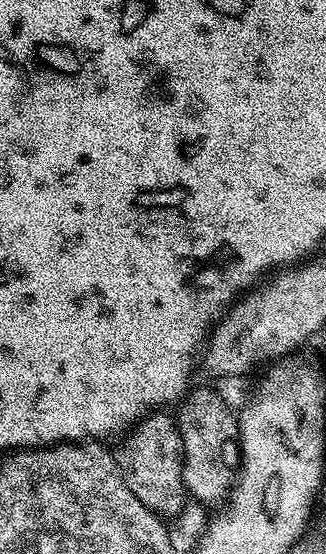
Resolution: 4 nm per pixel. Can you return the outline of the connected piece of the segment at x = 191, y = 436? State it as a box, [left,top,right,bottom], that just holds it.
[176,388,239,507]

